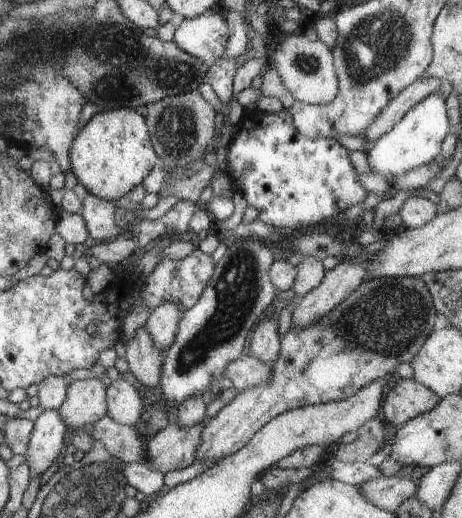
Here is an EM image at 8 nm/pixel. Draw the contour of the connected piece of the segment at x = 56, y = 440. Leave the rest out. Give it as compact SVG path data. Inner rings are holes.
M47 409L34 422L25 458L30 478L40 477L53 466L57 457L64 454L66 423L57 409Z

